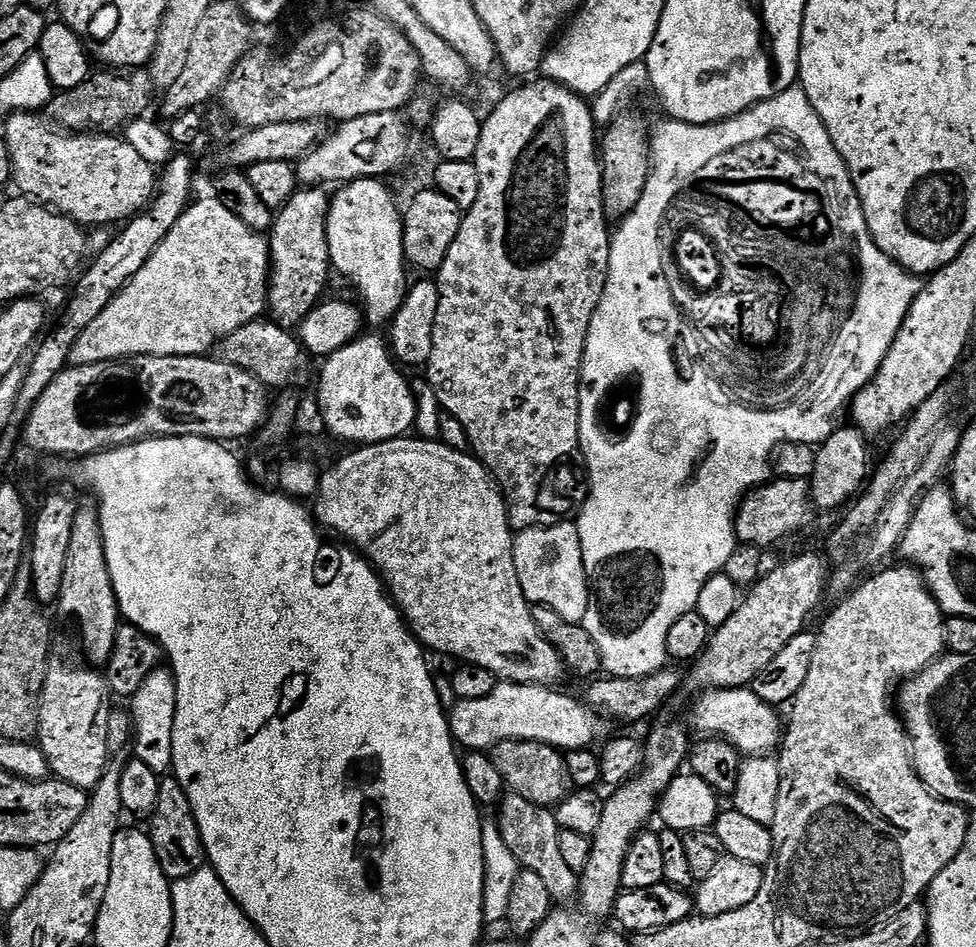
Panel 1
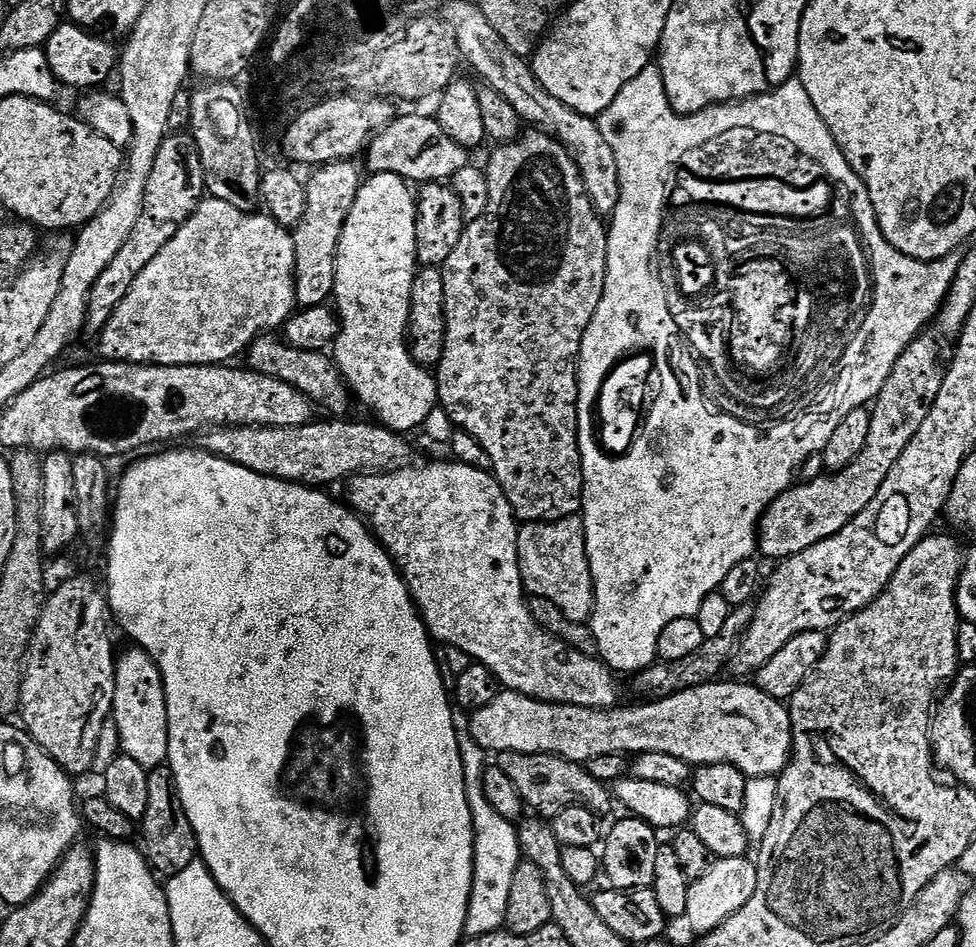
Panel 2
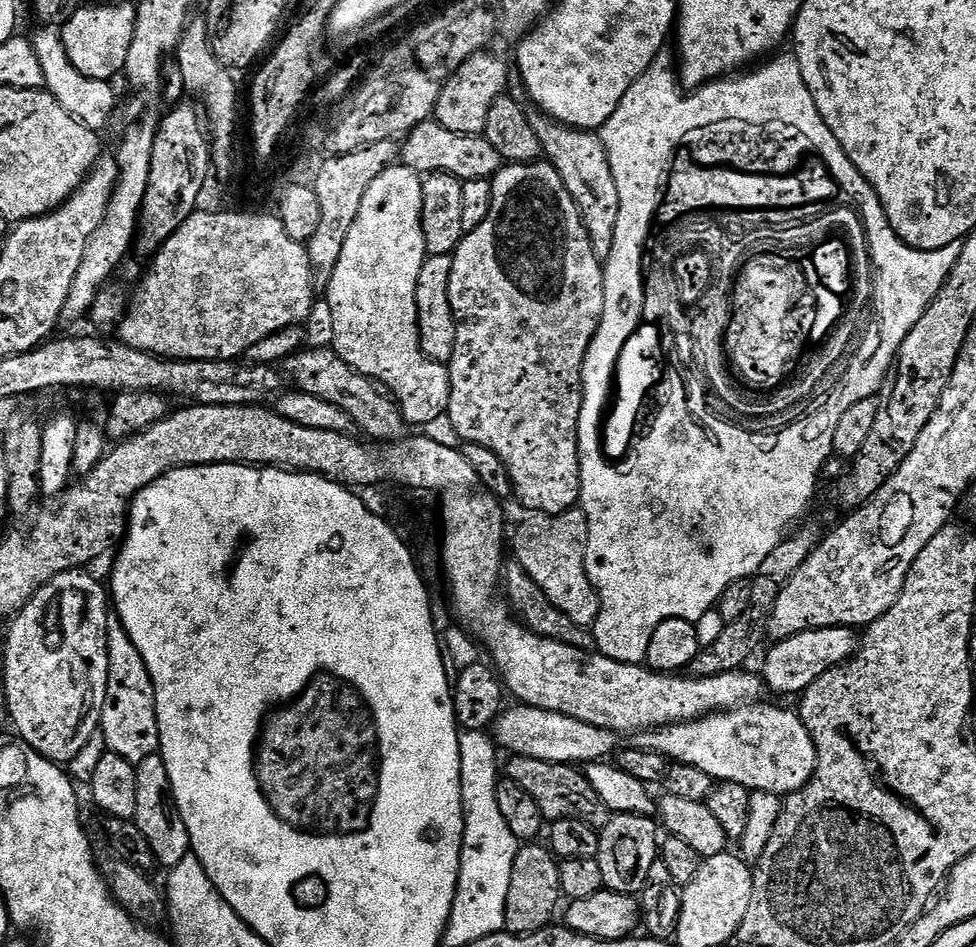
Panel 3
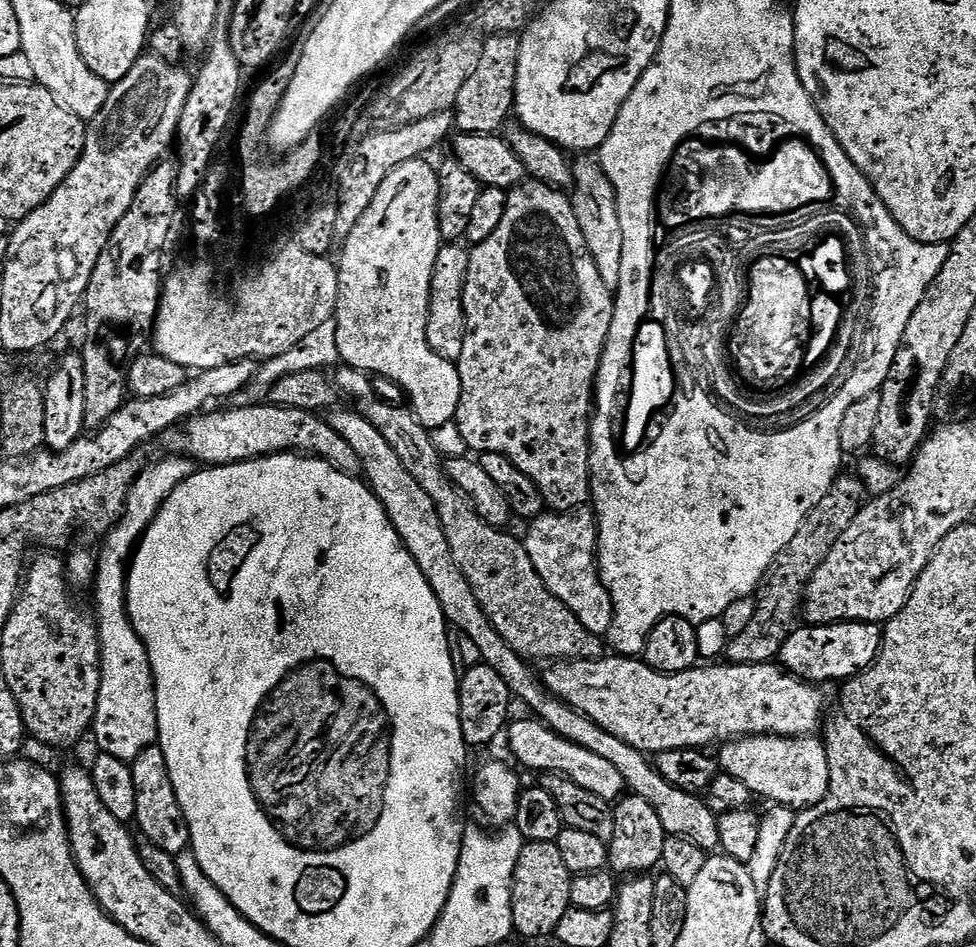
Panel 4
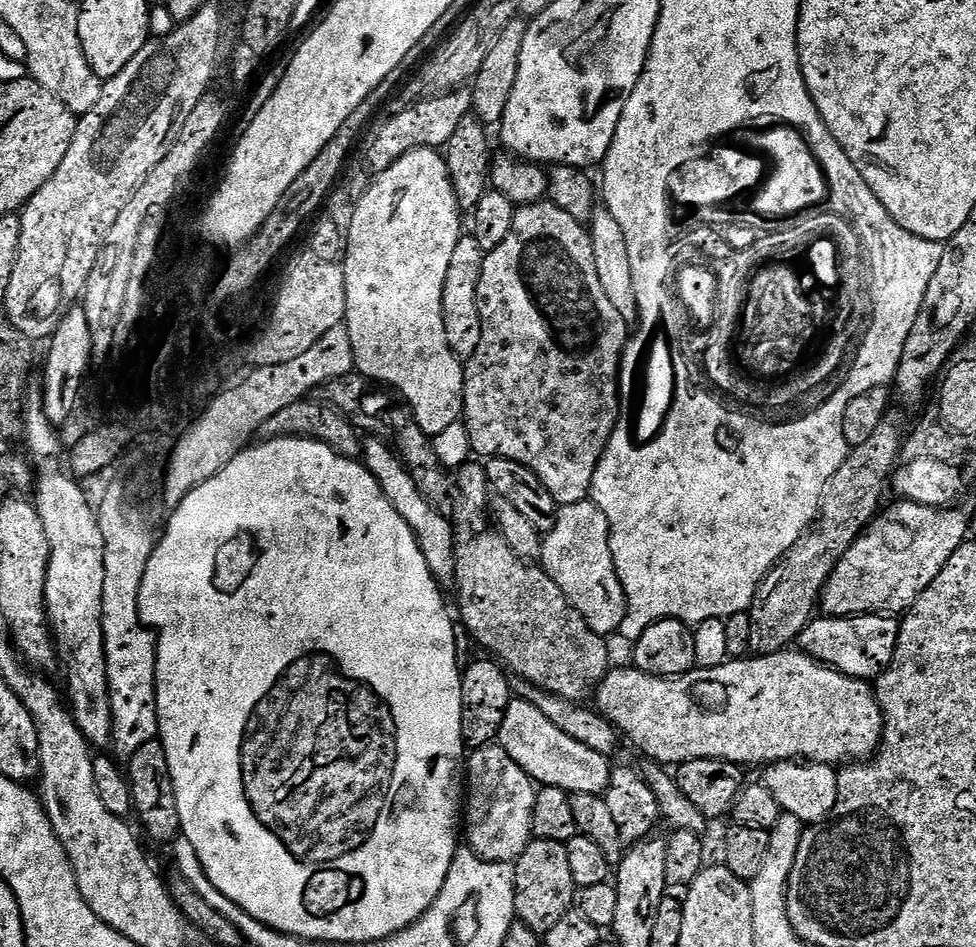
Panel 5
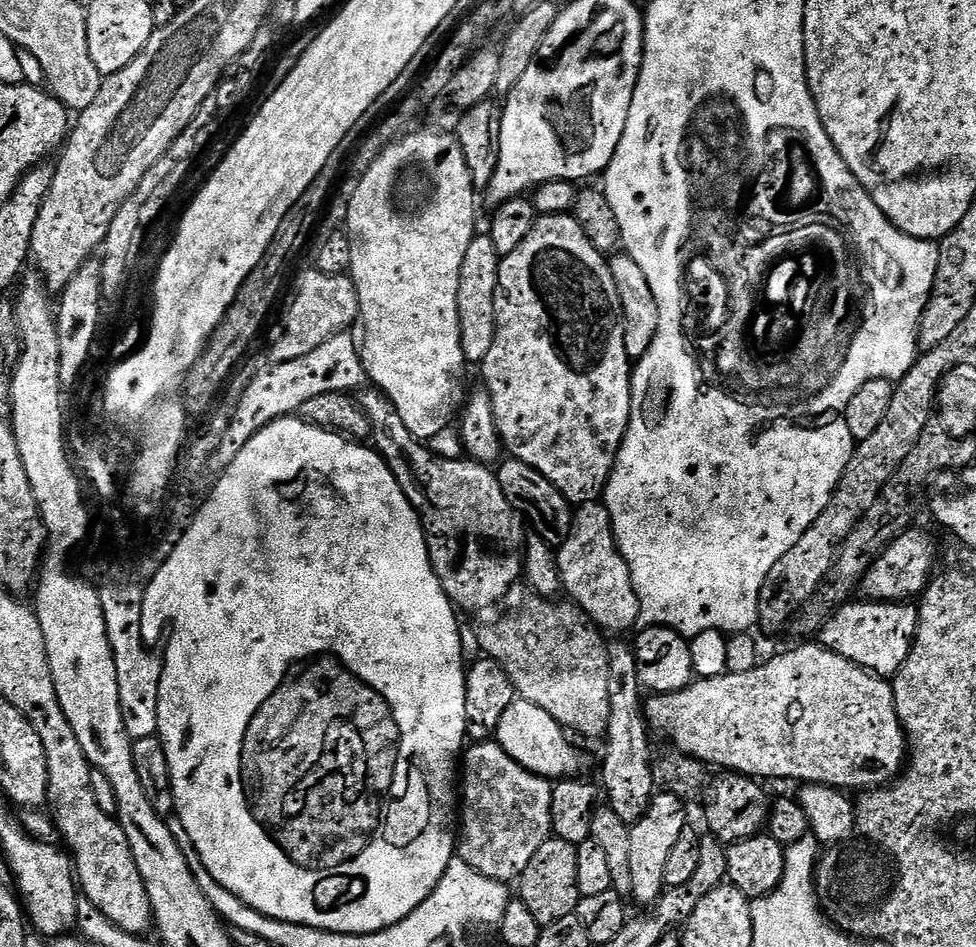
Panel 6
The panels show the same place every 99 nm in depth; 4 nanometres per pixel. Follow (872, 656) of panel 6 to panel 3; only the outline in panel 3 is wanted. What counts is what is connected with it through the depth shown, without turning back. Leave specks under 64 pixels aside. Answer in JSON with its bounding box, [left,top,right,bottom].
[762,628,858,697]

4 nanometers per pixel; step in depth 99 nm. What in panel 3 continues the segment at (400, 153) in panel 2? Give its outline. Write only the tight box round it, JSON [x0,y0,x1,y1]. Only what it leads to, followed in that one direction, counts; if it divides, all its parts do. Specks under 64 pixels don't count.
[402,119,502,182]

